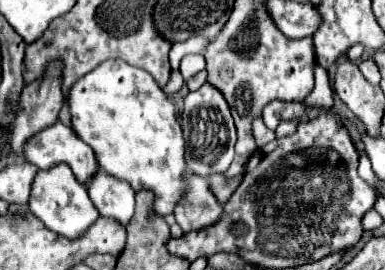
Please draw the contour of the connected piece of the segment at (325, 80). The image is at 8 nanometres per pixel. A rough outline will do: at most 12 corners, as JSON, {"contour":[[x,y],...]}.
{"contour":[[315,63],[315,89],[305,105],[333,105],[327,71]]}

